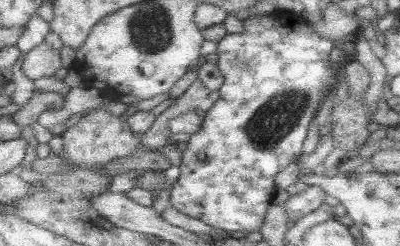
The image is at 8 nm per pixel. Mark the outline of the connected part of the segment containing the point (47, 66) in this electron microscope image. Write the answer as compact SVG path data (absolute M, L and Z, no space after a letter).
M45 42L38 44L23 57L21 72L25 78L34 82L45 77L52 77L60 69L60 55L49 49Z

